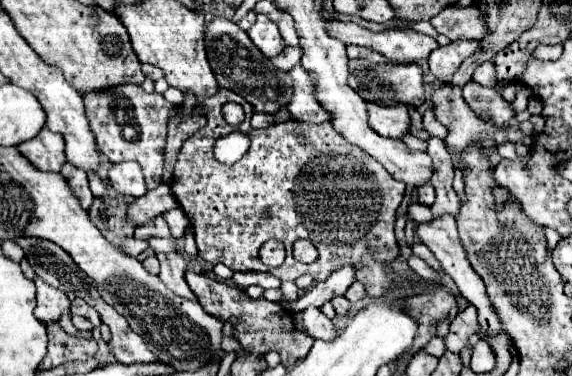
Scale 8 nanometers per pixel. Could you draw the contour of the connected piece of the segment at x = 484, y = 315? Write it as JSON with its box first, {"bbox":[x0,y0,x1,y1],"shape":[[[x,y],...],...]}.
{"bbox":[416,215,504,337],"shape":[[[444,215],[442,219],[434,219],[432,223],[418,225],[416,235],[418,235],[420,241],[436,255],[436,259],[440,261],[442,269],[446,271],[446,275],[450,275],[452,281],[458,285],[460,293],[476,307],[476,311],[478,311],[478,321],[480,321],[480,327],[482,327],[484,335],[492,337],[492,335],[502,333],[502,331],[504,331],[504,329],[502,329],[502,321],[496,317],[496,309],[492,309],[492,301],[488,301],[488,293],[486,293],[484,281],[482,281],[482,277],[472,269],[472,265],[470,265],[468,259],[466,259],[466,253],[464,253],[464,247],[462,247],[462,243],[460,243],[460,237],[458,237],[458,229],[456,229],[454,217]]]}

